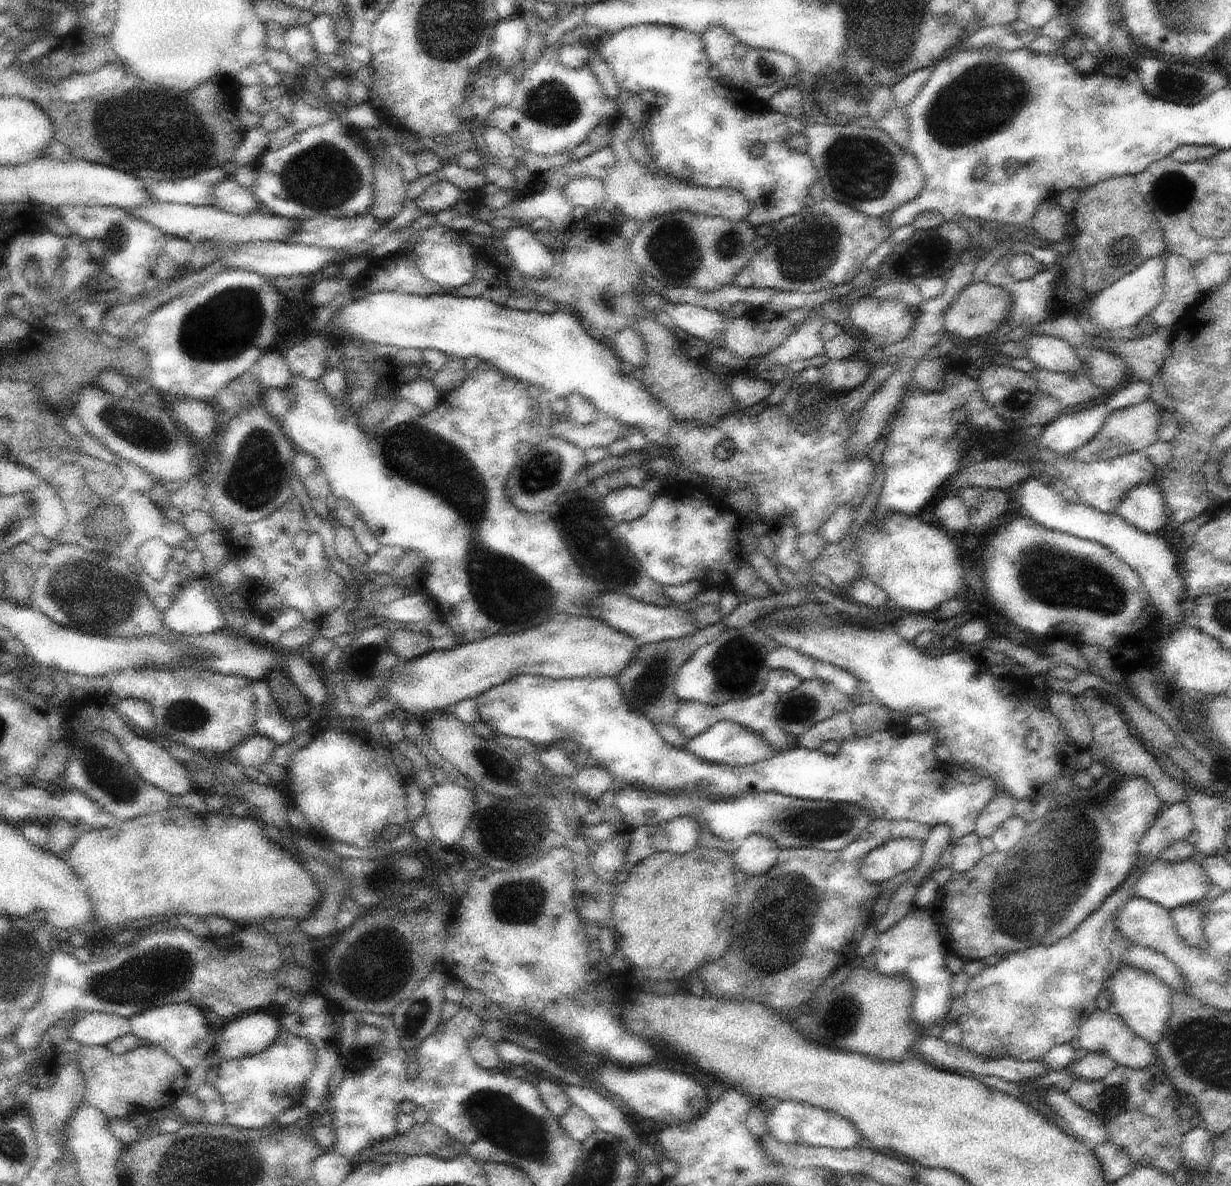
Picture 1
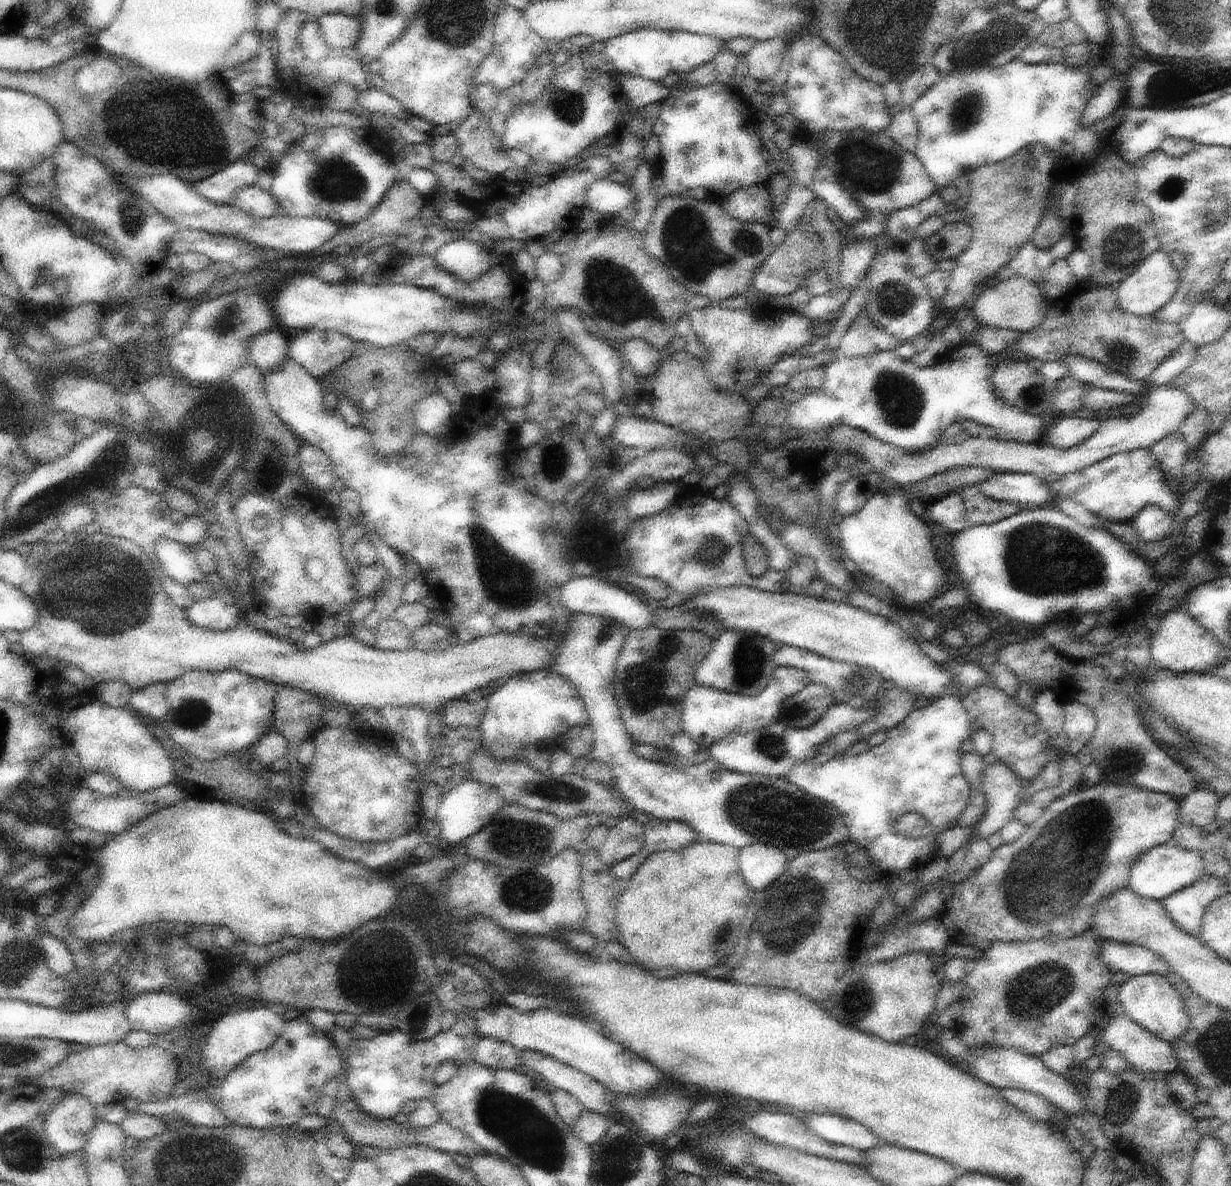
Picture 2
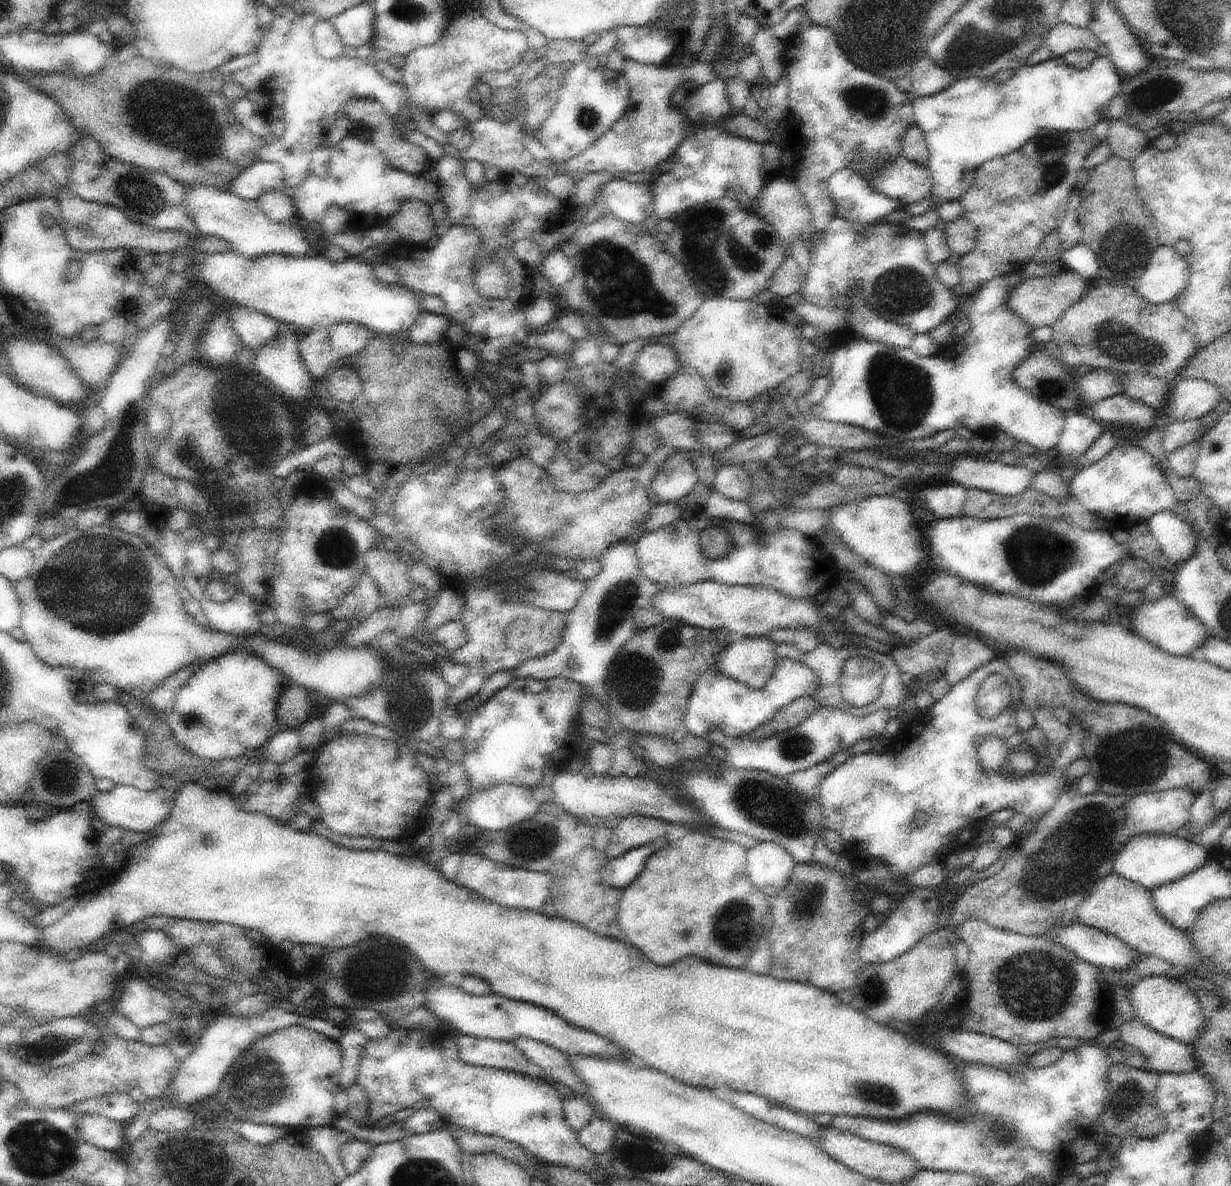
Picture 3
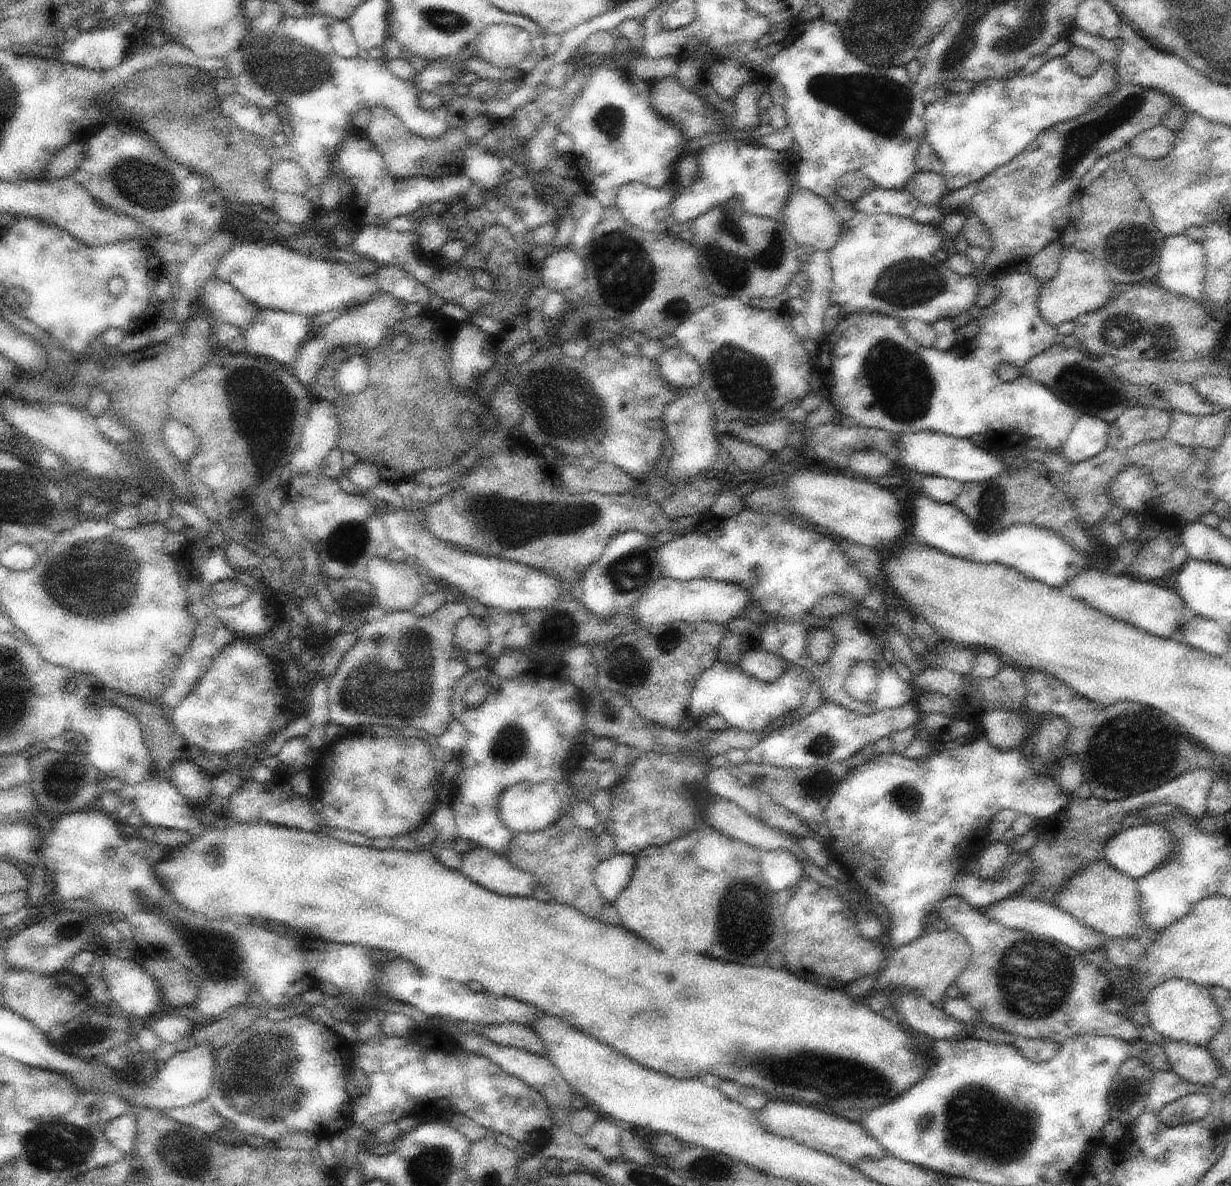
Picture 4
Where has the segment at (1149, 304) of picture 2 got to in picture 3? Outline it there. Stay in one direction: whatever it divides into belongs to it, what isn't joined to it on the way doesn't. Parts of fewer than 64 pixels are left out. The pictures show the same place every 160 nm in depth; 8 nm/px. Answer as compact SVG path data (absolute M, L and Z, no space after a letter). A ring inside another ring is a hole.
M1160 245L1134 288L1144 300L1159 305L1175 301L1186 290L1190 277L1188 259L1174 247Z

